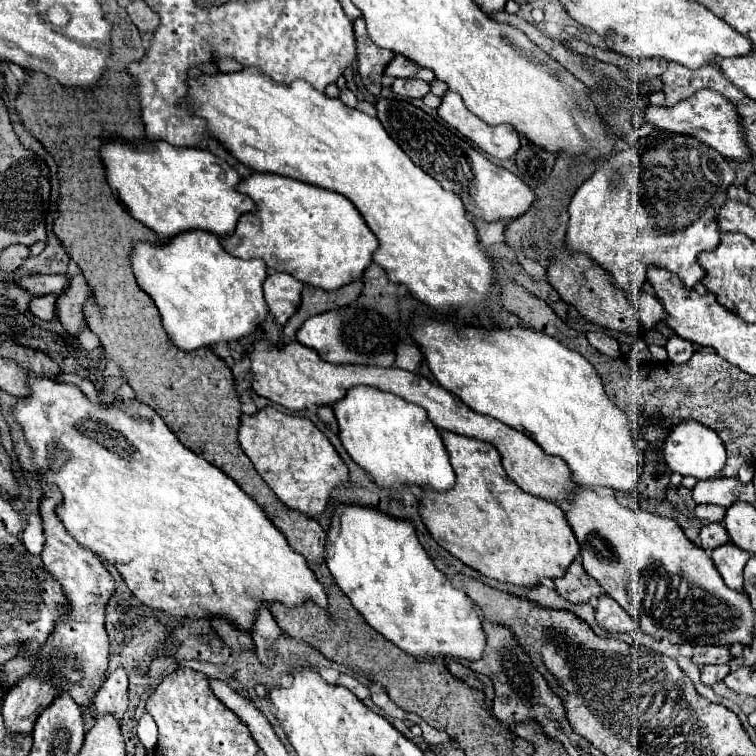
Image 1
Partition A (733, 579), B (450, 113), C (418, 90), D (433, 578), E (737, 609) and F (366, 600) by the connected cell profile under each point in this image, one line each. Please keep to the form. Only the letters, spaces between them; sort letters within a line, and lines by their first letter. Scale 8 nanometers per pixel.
A
B
C
D F
E

